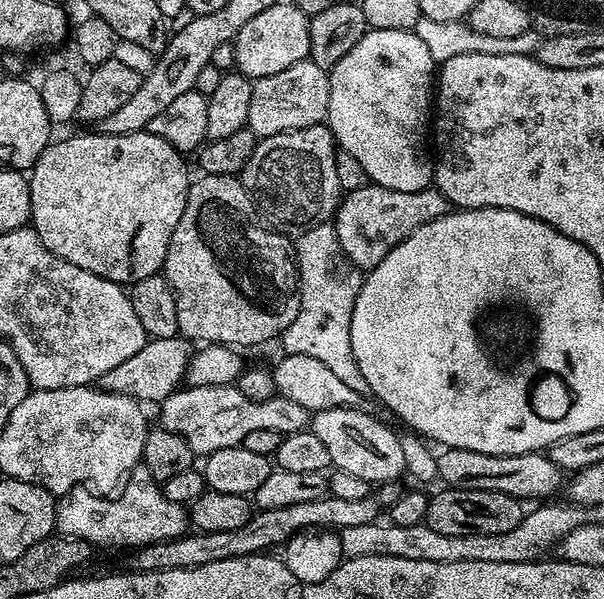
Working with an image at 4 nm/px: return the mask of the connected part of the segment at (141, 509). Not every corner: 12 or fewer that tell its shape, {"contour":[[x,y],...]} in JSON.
{"contour":[[135,466],[115,496],[59,495],[56,530],[93,548],[181,538],[185,507]]}

